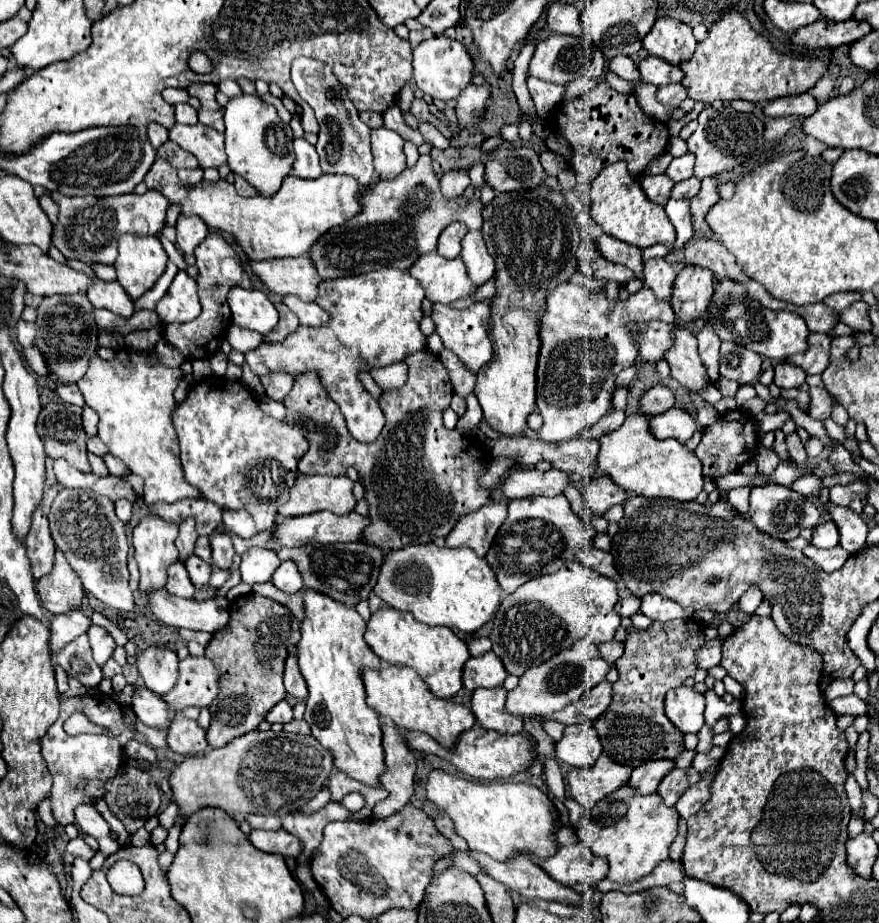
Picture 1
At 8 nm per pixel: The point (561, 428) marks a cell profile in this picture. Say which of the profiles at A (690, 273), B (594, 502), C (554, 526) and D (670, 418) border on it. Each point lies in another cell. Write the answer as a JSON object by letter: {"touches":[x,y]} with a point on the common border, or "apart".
{"A":{"touches":[673,311]},"B":"apart","C":"apart","D":"apart"}

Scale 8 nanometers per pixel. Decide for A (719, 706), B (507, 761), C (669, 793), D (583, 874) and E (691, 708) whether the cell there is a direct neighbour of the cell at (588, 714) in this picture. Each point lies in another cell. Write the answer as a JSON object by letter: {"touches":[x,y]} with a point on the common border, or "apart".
{"A":"apart","B":"apart","C":"apart","D":"apart","E":"apart"}

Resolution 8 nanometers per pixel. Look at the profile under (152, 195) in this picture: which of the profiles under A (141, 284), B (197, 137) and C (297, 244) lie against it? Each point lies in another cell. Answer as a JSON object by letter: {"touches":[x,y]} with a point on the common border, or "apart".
{"A":{"touches":[116,244]},"B":"apart","C":{"touches":[162,193]}}

